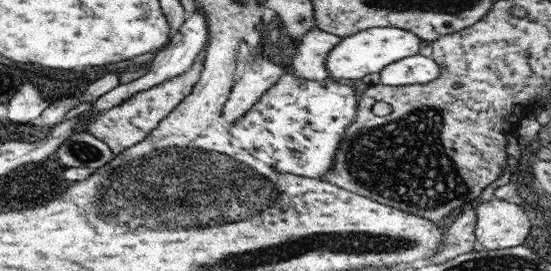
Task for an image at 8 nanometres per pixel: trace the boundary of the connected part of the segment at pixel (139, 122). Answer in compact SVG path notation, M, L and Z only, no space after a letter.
M209 40L203 45L201 53L195 57L193 67L189 71L185 71L183 75L179 74L176 78L165 80L163 83L157 84L147 90L133 94L129 99L123 100L119 105L107 109L103 113L87 117L84 128L87 128L89 134L102 140L114 155L118 155L123 150L141 142L153 129L157 128L157 125L167 115L173 112L173 109L178 104L181 104L185 96L191 94L193 86L197 85L201 77L203 62L205 62L205 56L207 56L207 44L209 44Z

